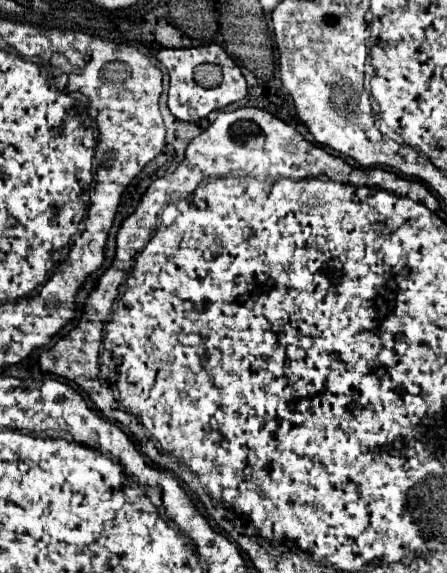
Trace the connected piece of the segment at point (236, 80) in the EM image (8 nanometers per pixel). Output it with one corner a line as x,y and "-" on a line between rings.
218,44
189,48
162,48
156,52
156,60
164,64
170,74
168,108
178,120
198,122
206,118
212,110
224,108
246,96
246,78
242,76
238,64
224,52

